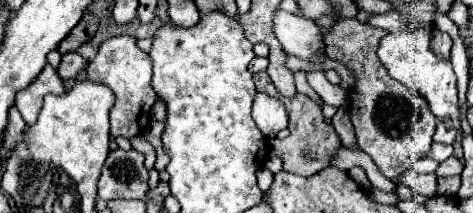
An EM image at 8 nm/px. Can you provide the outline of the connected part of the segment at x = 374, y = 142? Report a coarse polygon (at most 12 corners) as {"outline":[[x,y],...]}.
{"outline":[[352,18],[326,34],[356,78],[358,146],[386,178],[430,148],[436,118],[376,56],[388,32]]}

